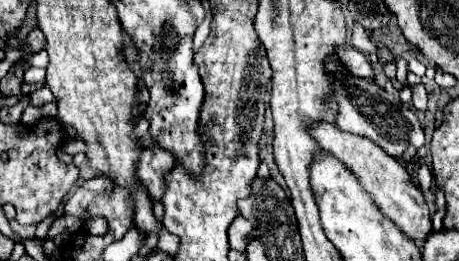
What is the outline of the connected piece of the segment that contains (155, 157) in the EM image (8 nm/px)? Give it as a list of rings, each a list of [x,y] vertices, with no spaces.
[[[144,141],[140,143],[144,145],[144,151],[138,159],[138,179],[148,189],[150,197],[154,201],[160,201],[166,193],[164,175],[176,165],[176,159],[154,143],[144,143]]]

